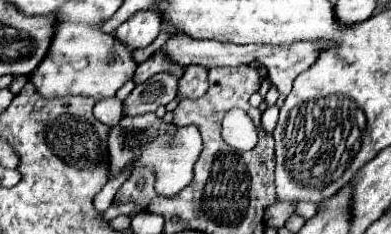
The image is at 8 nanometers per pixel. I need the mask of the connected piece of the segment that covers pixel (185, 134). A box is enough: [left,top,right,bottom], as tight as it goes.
[108,113,202,197]

